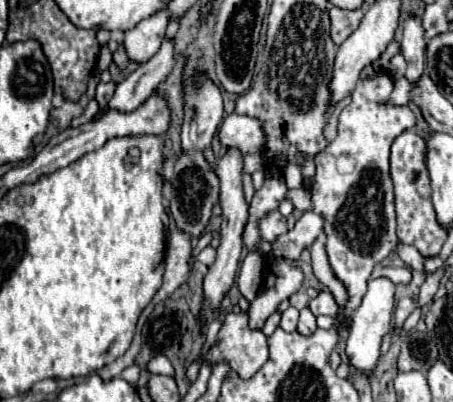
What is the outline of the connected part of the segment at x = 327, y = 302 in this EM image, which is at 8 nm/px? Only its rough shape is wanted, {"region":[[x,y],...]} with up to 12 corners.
{"region":[[321,291],[309,305],[313,315],[335,317],[339,307],[329,291]]}

